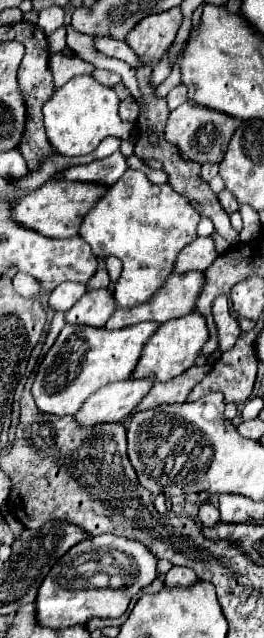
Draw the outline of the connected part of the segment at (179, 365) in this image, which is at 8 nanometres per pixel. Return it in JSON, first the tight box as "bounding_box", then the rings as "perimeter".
{"bounding_box":[133,312,209,382],"perimeter":[[[191,312],[191,314],[185,314],[181,318],[173,318],[165,324],[161,324],[159,330],[153,334],[153,338],[145,344],[143,356],[133,372],[133,378],[143,378],[149,374],[155,374],[157,382],[165,382],[165,380],[179,376],[181,372],[185,372],[187,368],[191,368],[197,362],[201,348],[207,340],[209,340],[207,322],[197,312]]]}

